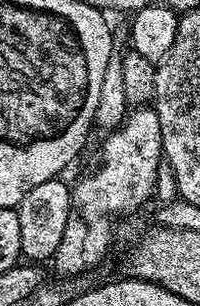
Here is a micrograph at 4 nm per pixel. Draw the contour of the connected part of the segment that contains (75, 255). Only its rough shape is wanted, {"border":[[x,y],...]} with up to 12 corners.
{"border":[[154,108],[104,138],[71,186],[53,259],[65,278],[106,256],[111,218],[154,192],[165,162]]}

